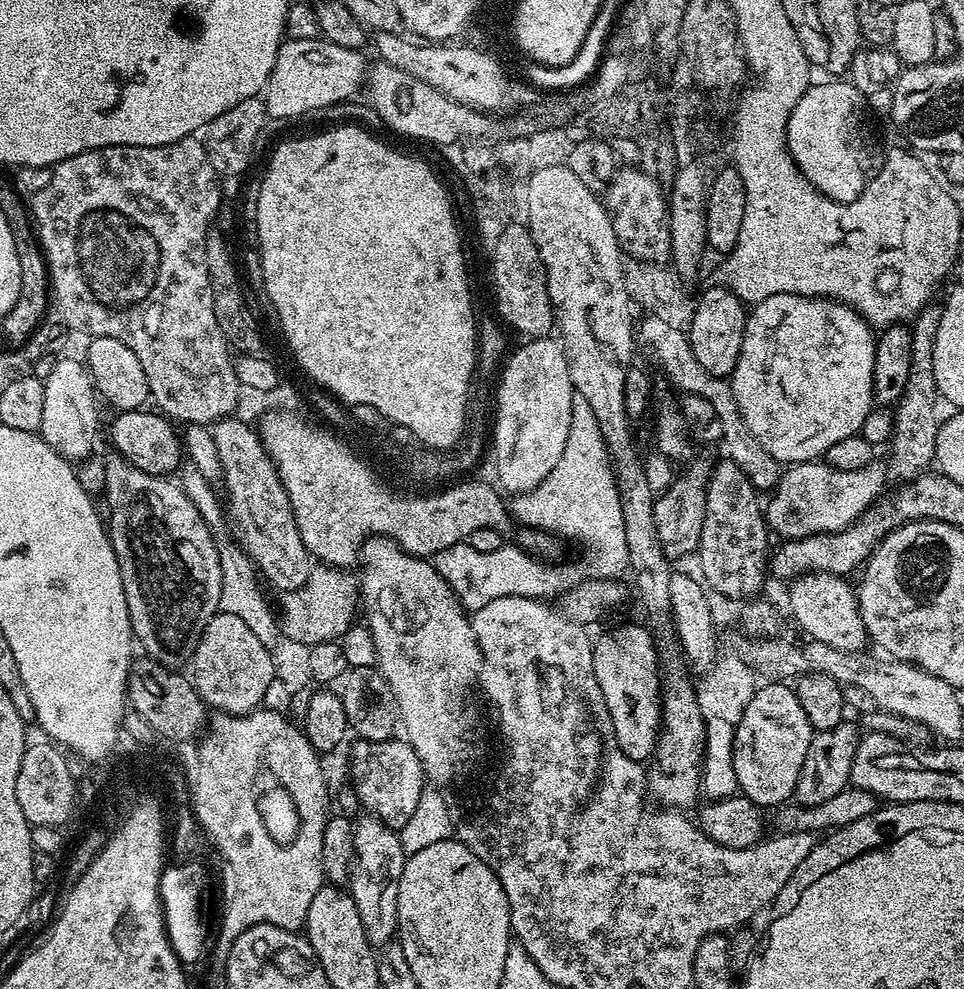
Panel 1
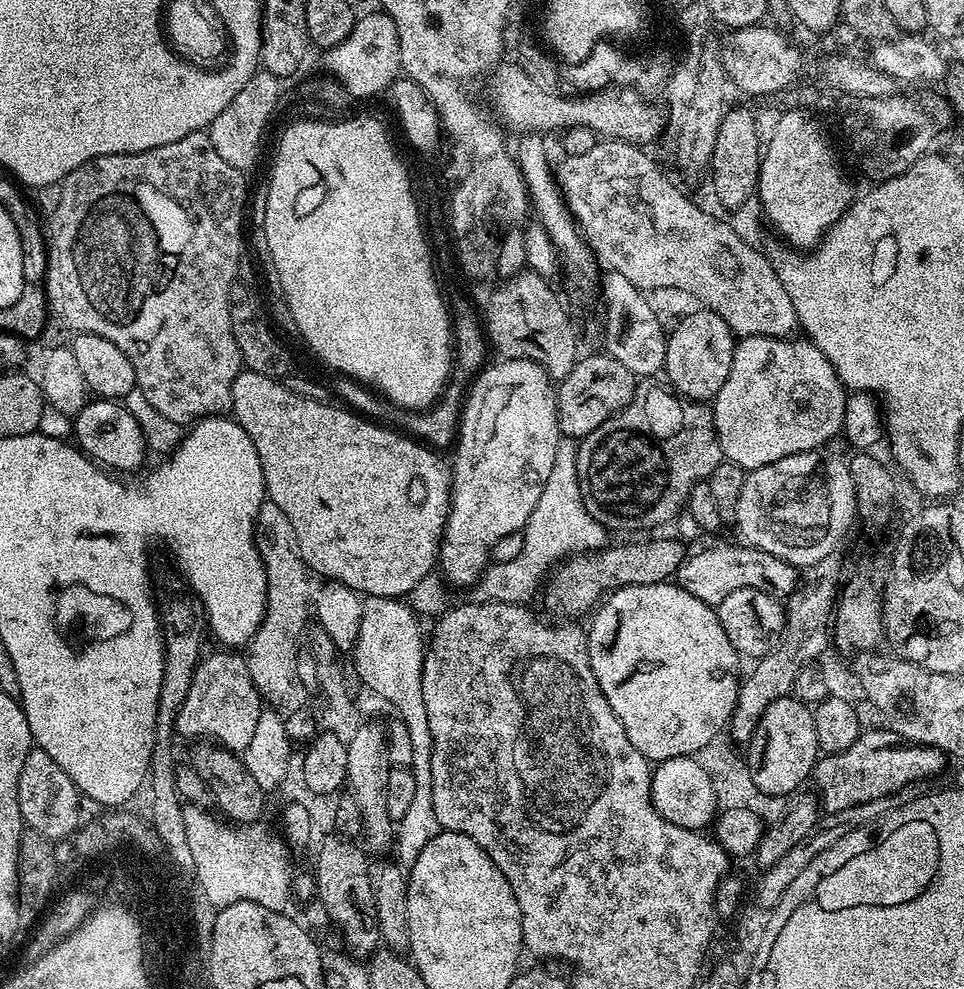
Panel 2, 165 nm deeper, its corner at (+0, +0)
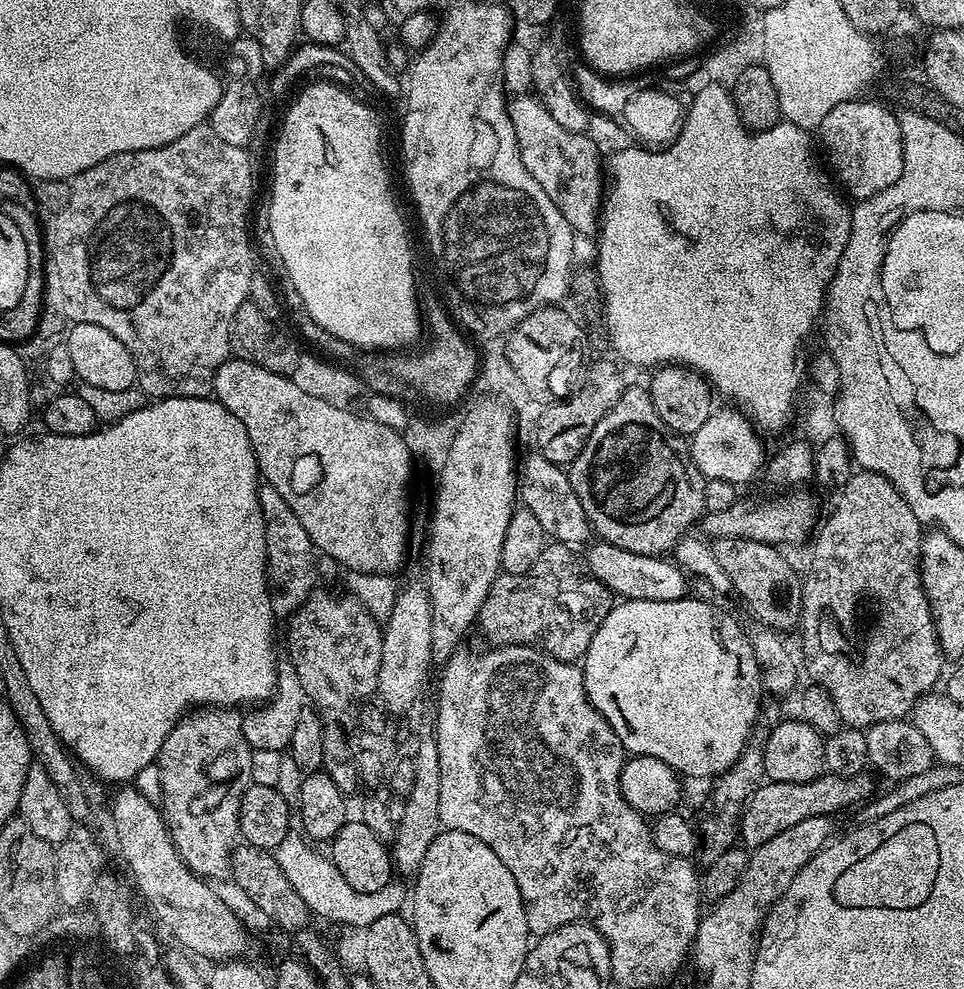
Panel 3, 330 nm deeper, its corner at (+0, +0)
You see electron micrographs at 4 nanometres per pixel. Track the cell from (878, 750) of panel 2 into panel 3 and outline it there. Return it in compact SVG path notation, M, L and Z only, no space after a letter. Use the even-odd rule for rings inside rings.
M863 771L856 776L835 776L821 774L810 782L764 782L748 800L744 812L740 816L738 836L743 847L755 850L774 834L782 834L790 826L798 826L798 822L806 822L806 818L815 816L835 817L836 812L848 808L851 804L860 806L873 795L872 780L869 773Z

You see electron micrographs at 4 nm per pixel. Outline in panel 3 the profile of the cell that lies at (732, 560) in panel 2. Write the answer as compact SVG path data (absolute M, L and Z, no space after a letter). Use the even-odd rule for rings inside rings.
M603 542L589 543L586 550L588 550L587 575L604 584L613 597L646 602L674 602L689 595L689 577L684 569L671 559L664 556L634 554L630 550L622 550L618 546Z

